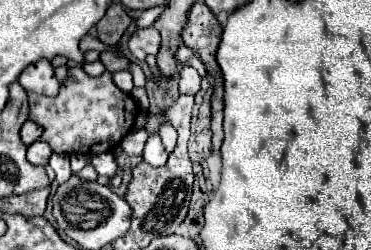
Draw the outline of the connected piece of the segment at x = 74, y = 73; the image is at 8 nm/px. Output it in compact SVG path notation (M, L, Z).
M75 66L75 68L69 68L69 74L67 74L65 82L61 84L61 90L55 98L39 96L33 92L29 94L29 118L35 124L43 126L41 140L47 142L53 148L53 152L57 152L57 154L91 154L93 156L93 154L101 154L101 152L115 148L125 138L125 134L131 132L137 108L126 108L132 104L132 102L126 101L128 99L129 96L114 84L109 72L103 72L99 78L91 78L83 72L81 66Z

